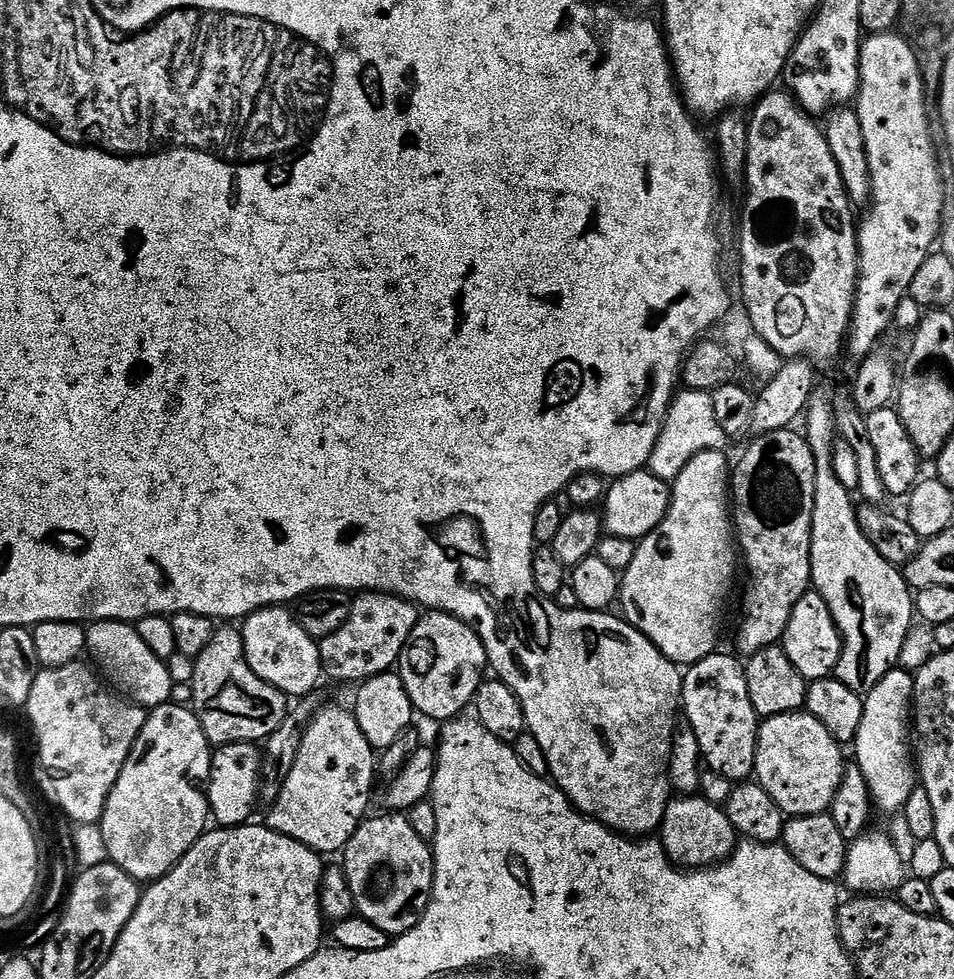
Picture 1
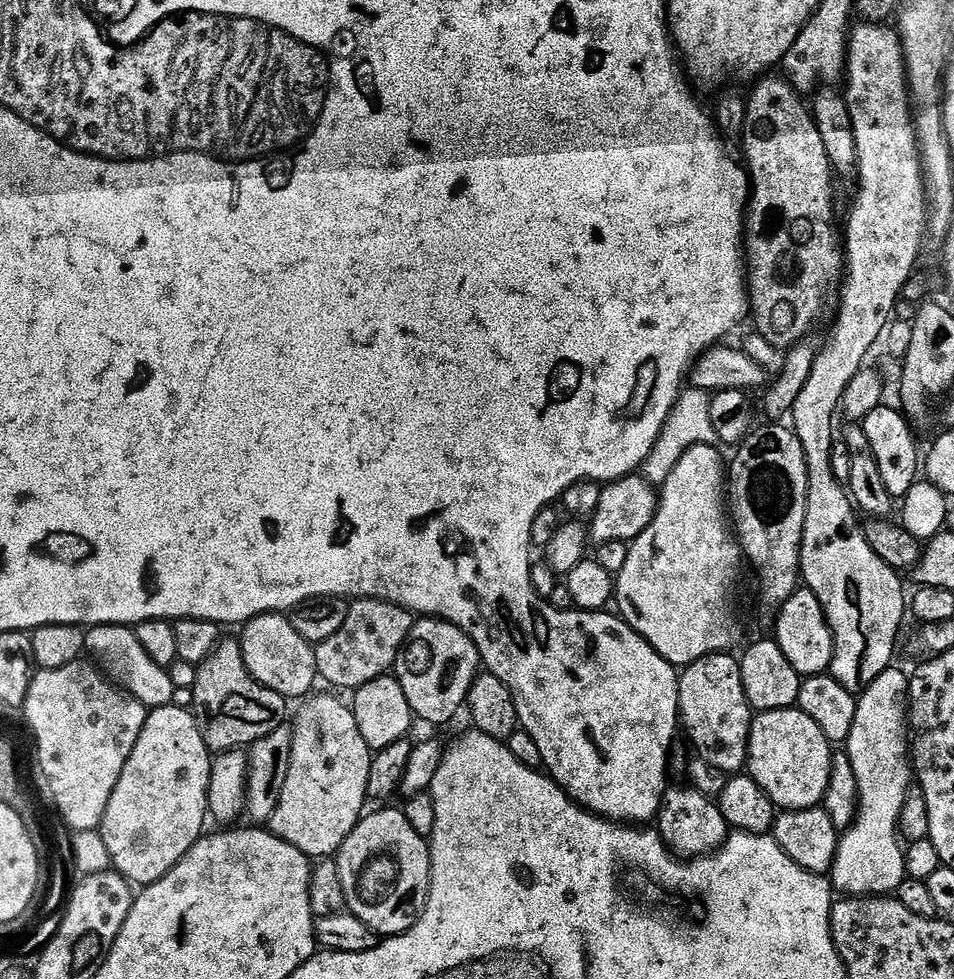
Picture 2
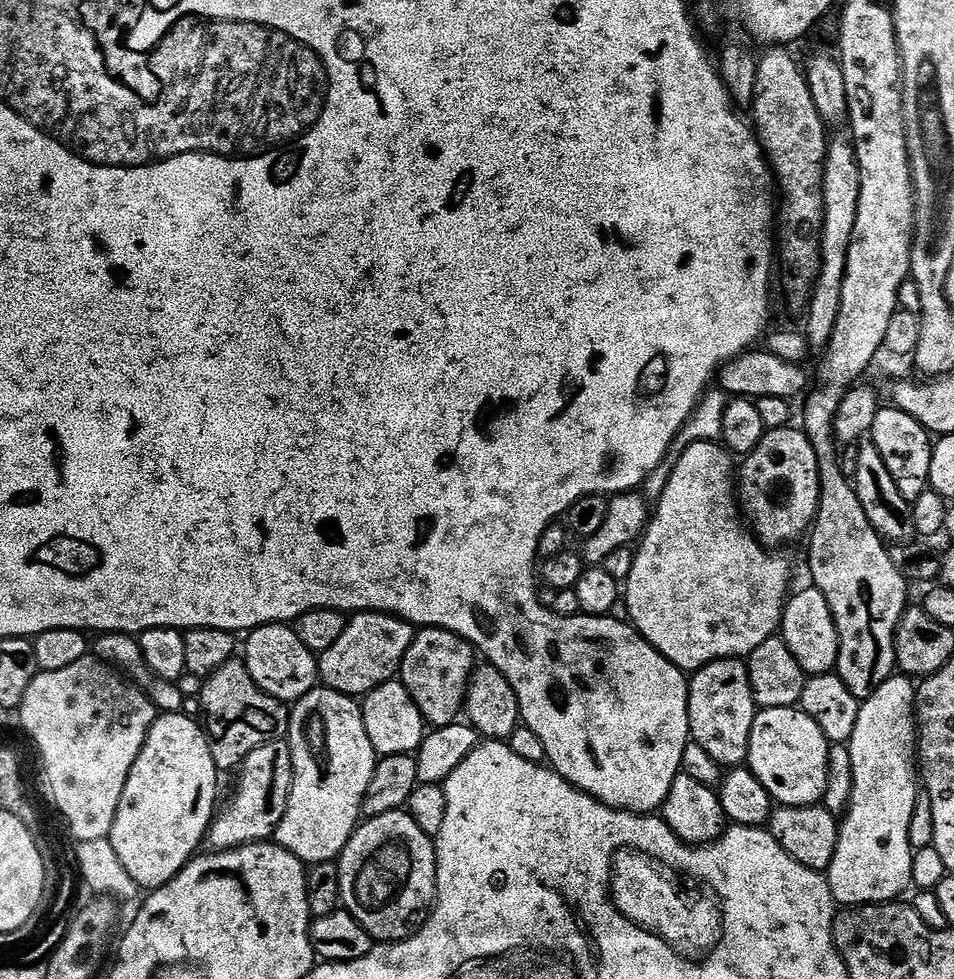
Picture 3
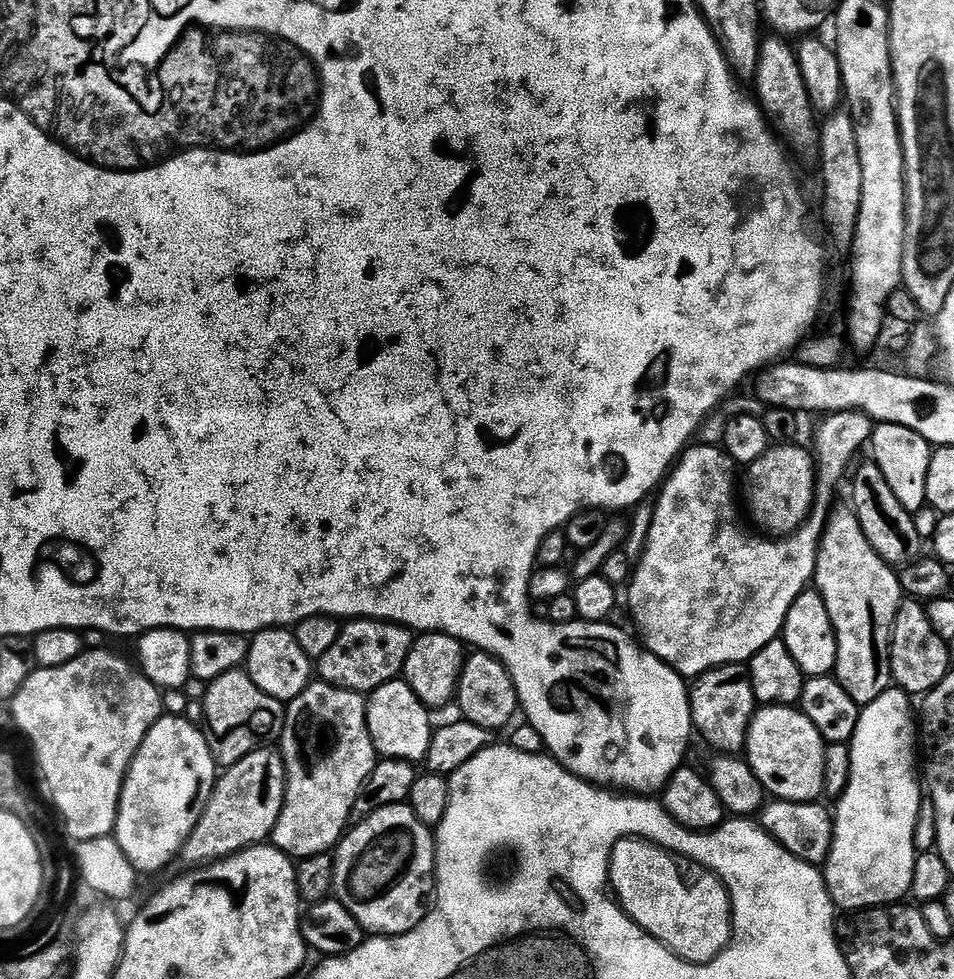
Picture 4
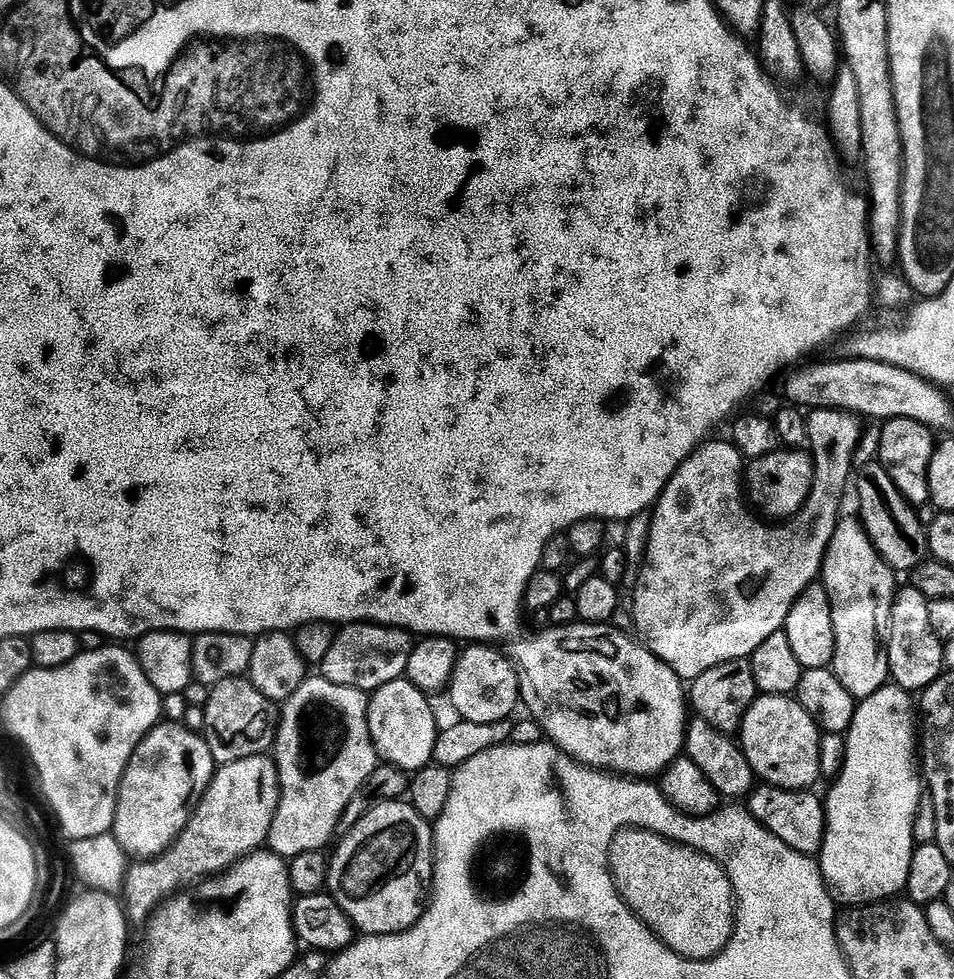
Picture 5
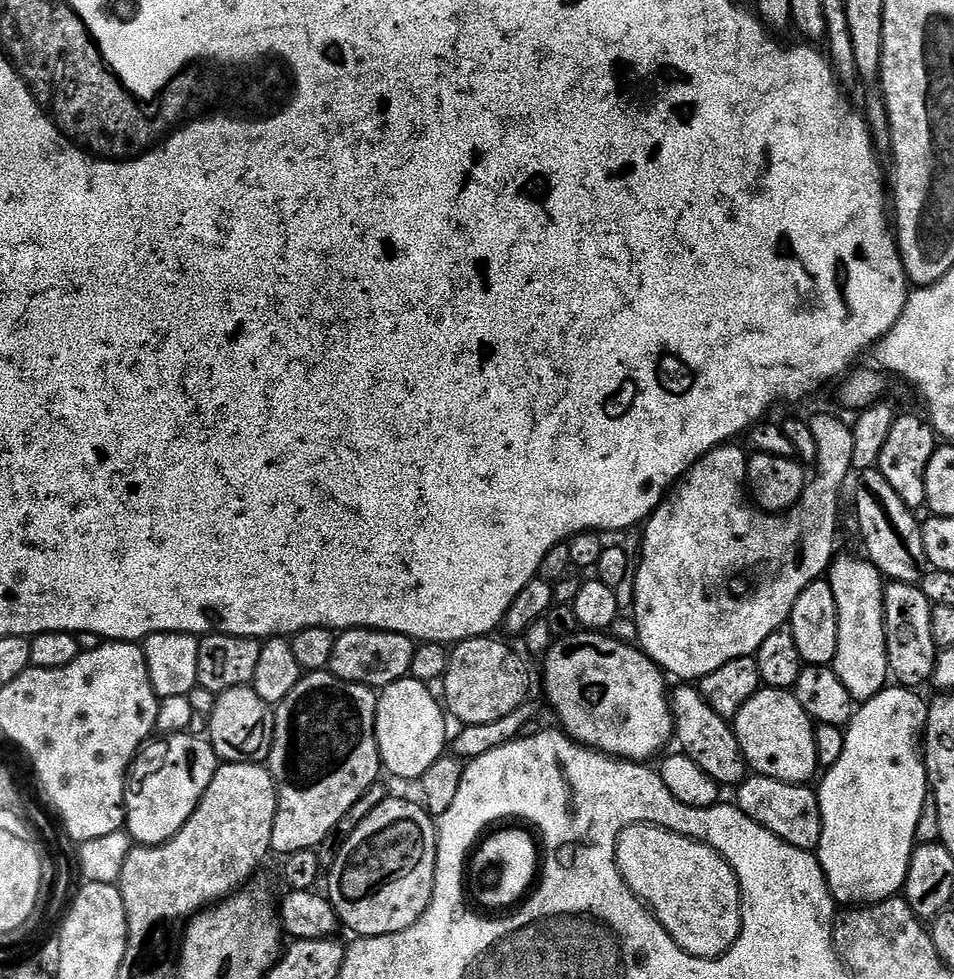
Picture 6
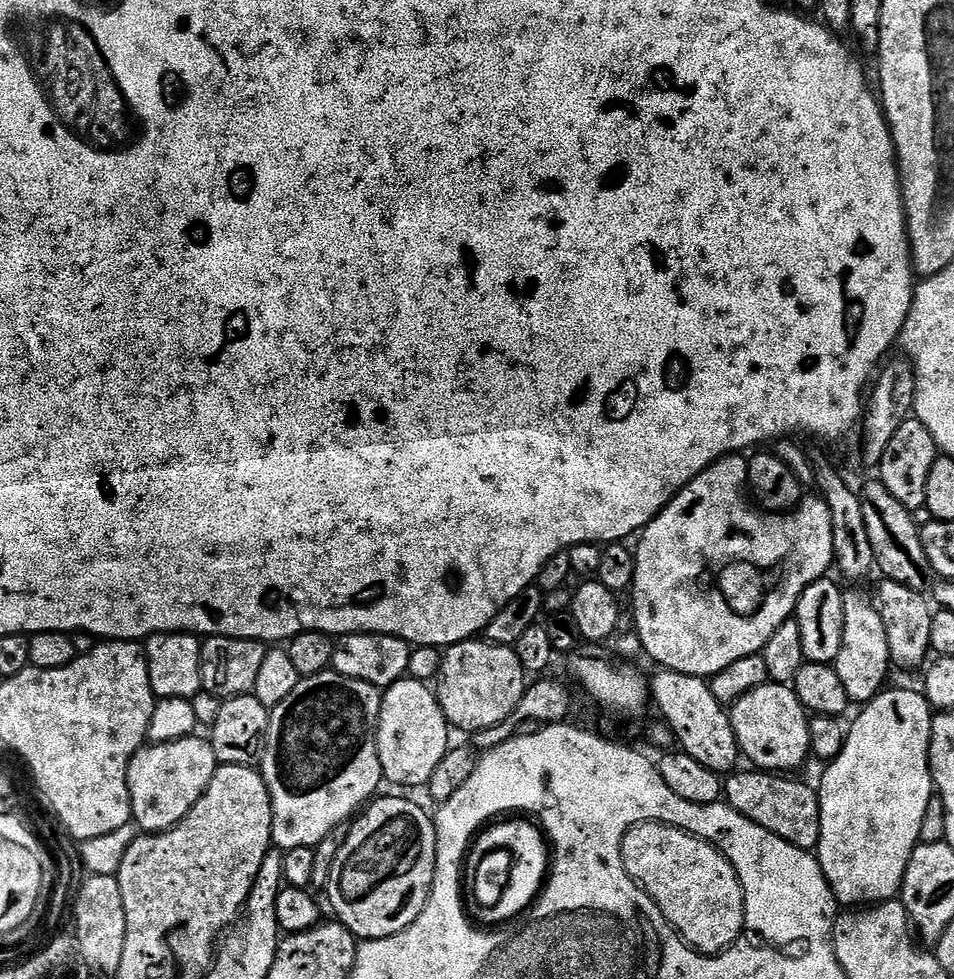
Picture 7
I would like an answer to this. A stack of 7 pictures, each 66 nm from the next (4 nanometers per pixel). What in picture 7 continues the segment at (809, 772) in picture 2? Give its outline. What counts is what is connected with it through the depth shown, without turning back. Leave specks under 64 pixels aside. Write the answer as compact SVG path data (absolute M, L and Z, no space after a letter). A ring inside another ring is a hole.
M760 684L731 705L730 715L741 753L752 763L749 765L773 774L792 774L795 768L803 766L804 759L809 759L810 716L789 685Z

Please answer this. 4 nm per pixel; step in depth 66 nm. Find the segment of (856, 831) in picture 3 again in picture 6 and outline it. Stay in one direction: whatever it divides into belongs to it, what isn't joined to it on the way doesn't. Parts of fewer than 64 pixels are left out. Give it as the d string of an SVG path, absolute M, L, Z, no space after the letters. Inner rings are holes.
M885 686L877 696L863 701L846 725L842 758L838 758L838 762L823 773L824 781L818 787L822 814L818 859L837 905L881 904L897 895L908 880L908 867L917 847L918 818L922 818L922 806L930 799L922 755L928 704L920 694L903 686Z

